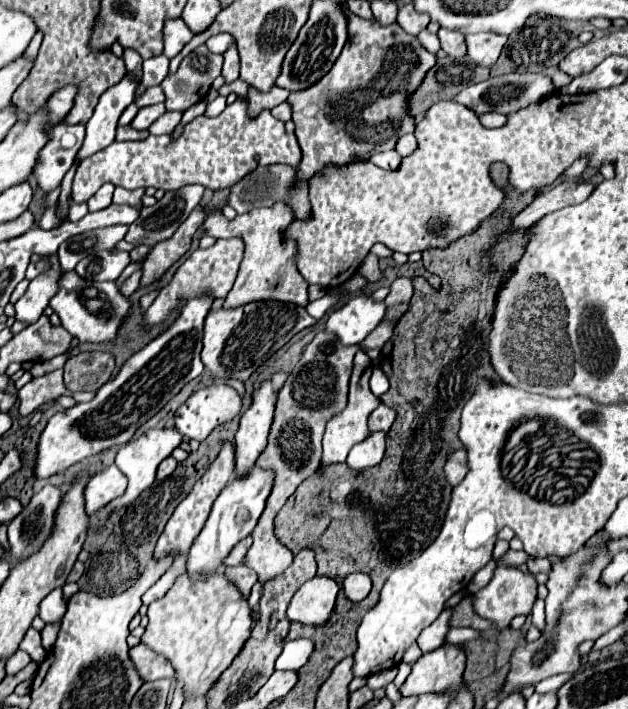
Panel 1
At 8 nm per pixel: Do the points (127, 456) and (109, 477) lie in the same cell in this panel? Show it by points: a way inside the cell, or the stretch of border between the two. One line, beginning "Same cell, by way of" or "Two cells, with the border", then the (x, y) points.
Two cells, with the border (90, 516), (96, 510), (103, 508), (126, 491), (127, 478), (125, 474), (120, 472), (120, 469), (113, 461)

